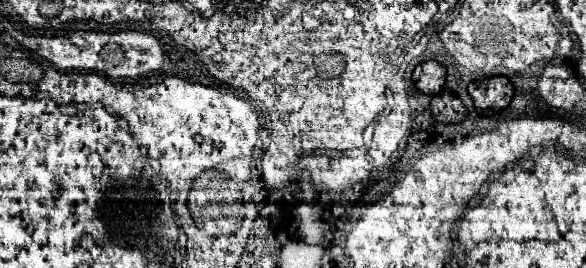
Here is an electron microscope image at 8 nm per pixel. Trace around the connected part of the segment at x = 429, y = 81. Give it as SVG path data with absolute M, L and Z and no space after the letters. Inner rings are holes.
M428 60L428 62L422 62L416 66L412 78L424 94L436 94L444 88L446 68L436 60Z

